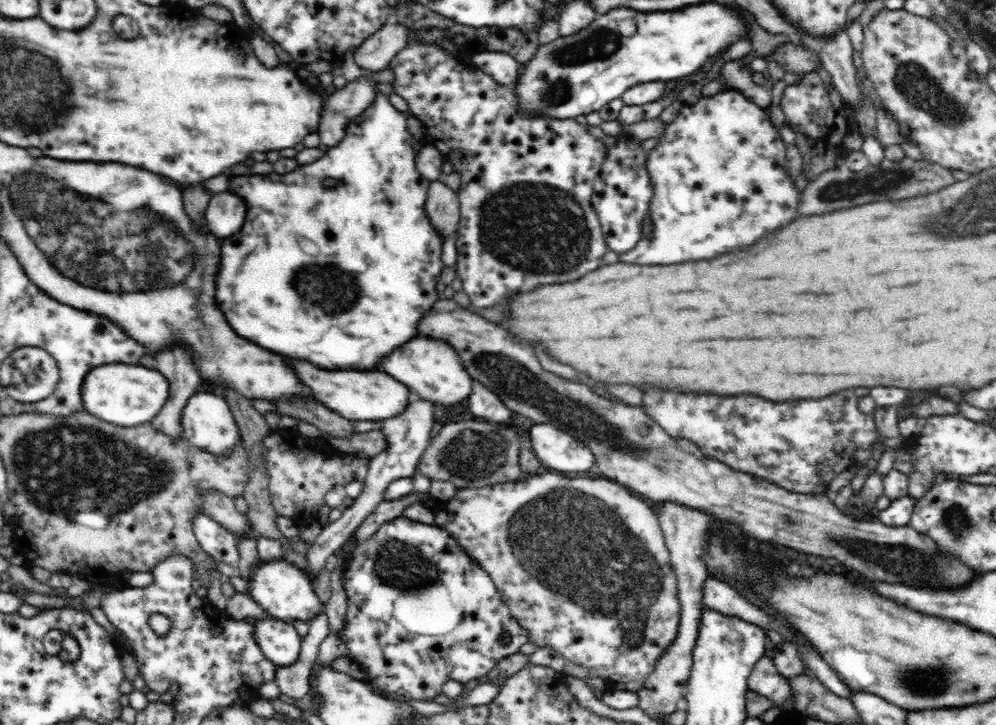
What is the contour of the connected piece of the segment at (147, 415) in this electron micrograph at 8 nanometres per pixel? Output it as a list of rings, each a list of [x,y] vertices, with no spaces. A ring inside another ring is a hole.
[[[112,362],[94,368],[87,376],[81,388],[85,410],[116,426],[138,426],[150,422],[170,396],[168,379],[157,368],[149,369],[141,364]]]

